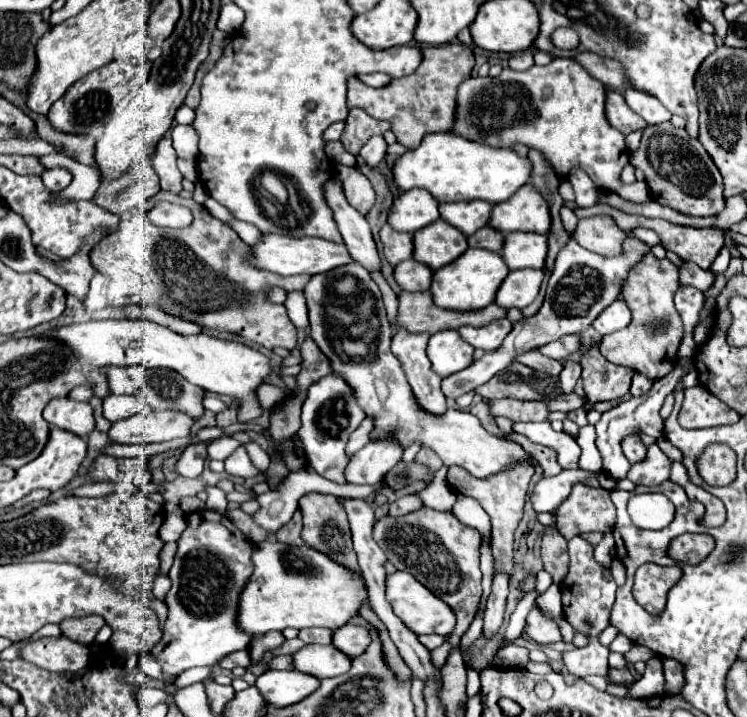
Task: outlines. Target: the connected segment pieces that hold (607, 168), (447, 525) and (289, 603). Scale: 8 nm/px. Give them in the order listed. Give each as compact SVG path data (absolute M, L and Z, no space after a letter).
M552 59L546 67L532 65L526 71L514 71L508 67L498 77L470 77L462 81L456 95L454 123L448 131L496 149L512 149L516 143L522 143L528 149L540 151L544 161L554 165L554 173L558 173L560 181L568 181L572 169L582 169L602 191L614 191L632 201L648 201L650 193L644 183L620 185L618 181L620 171L628 165L628 151L624 145L624 135L606 121L604 97L606 87L602 81L590 77L574 59Z
M418 509L402 517L382 517L374 525L374 541L386 553L388 561L414 575L424 587L440 597L456 613L456 627L446 637L450 645L458 645L460 637L470 627L480 597L482 597L482 573L480 573L480 533L460 523L454 513L442 513L434 509Z
M262 541L252 553L254 573L238 597L236 625L248 635L264 635L286 627L326 627L338 629L348 623L366 599L366 589L358 575L330 561L312 547L290 547L280 541Z

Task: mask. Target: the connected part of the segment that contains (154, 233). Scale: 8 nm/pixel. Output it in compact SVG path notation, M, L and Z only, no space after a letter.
M194 199L188 201L194 213L194 221L186 229L166 229L156 227L144 211L126 211L120 215L118 231L104 237L90 253L90 261L94 261L94 269L108 277L108 303L112 307L126 307L126 305L156 305L162 311L176 315L180 319L192 321L206 329L226 331L240 335L242 339L254 341L266 349L284 347L292 351L296 347L296 327L288 319L284 305L272 305L264 297L266 285L280 285L288 291L302 291L310 277L282 277L268 271L258 271L244 263L244 253L248 245L222 221L214 219L204 205L196 203Z

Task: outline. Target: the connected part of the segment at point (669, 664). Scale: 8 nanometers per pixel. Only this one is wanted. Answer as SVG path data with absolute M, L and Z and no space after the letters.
M664 659L662 663L664 663L664 677L666 677L666 693L679 694L685 682L682 665L674 659Z

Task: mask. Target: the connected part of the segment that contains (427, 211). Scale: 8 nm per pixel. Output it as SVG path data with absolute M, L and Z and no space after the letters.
M410 189L394 199L388 211L388 225L394 231L414 233L438 219L438 203L424 189Z

